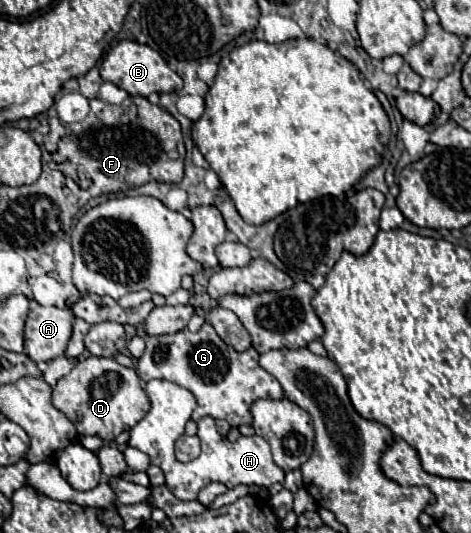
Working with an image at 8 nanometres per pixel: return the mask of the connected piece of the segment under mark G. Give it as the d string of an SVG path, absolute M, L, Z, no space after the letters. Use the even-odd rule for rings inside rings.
M206 322L198 332L180 330L176 334L164 336L146 336L146 350L136 362L136 374L148 382L154 378L170 380L186 390L190 390L198 402L192 412L192 420L204 416L222 418L230 426L238 428L240 424L250 424L250 404L258 398L280 400L282 386L258 364L258 352L254 348L238 354L232 346L222 342L216 330Z

